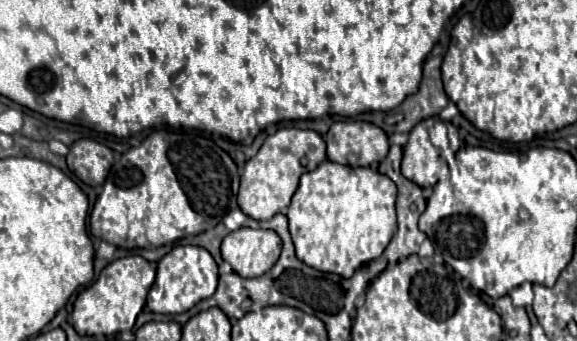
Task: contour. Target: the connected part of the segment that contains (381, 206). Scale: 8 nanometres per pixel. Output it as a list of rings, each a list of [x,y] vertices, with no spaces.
[[[329,160],[321,162],[321,166],[317,166],[313,172],[301,176],[299,188],[289,204],[289,212],[287,212],[289,232],[295,244],[297,258],[319,272],[351,278],[357,268],[361,268],[371,260],[377,260],[387,248],[391,236],[395,234],[397,230],[395,200],[397,200],[397,186],[393,184],[391,178],[385,178],[377,170],[361,168],[361,166],[357,168],[341,166]]]

